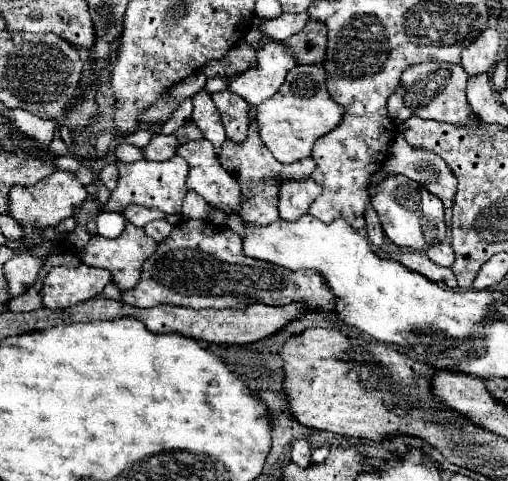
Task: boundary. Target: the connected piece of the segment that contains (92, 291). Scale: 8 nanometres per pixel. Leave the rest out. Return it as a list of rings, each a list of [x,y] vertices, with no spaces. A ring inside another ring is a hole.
[[[83,261],[73,269],[53,267],[41,279],[43,307],[47,309],[71,307],[73,303],[101,295],[109,283],[111,283],[111,271],[89,267]]]

